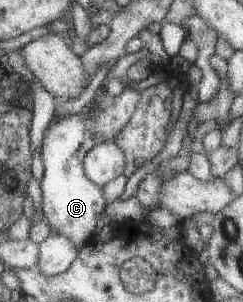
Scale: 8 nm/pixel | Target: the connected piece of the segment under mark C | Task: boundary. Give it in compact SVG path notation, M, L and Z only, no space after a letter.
M124 87L120 94L112 96L106 91L96 89L93 101L86 105L85 113L71 112L69 115L49 120L43 130L39 156L43 162L43 177L39 181L41 188L41 210L48 224L56 228L57 234L69 238L77 250L86 242L91 242L94 227L105 219L101 186L95 185L85 177L83 169L84 155L95 145L113 136L132 116L139 99L140 90Z

